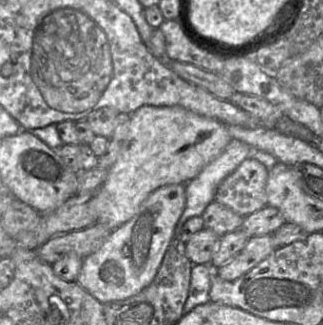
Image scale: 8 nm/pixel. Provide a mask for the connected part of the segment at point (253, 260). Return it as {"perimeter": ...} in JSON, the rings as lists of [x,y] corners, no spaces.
{"perimeter":[[[272,234],[251,237],[236,256],[217,269],[217,274],[226,281],[236,280],[257,266],[275,249]]]}

